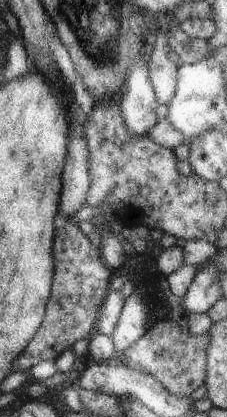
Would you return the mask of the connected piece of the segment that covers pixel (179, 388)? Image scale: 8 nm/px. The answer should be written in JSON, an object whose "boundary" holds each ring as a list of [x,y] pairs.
{"boundary":[[[171,318],[153,319],[152,325],[123,350],[118,362],[152,377],[169,395],[188,398],[204,383],[207,348],[207,332],[194,336],[181,329]]]}

